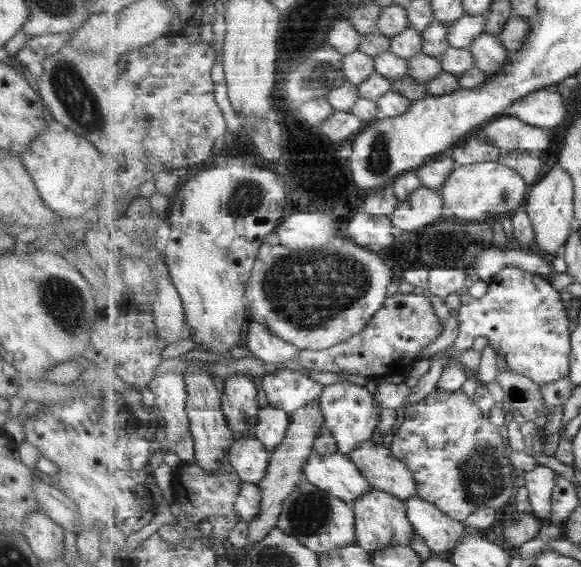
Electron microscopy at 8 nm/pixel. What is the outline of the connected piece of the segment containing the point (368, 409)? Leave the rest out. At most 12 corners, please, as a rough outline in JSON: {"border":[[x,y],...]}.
{"border":[[327,385],[326,426],[341,453],[374,439],[383,409],[365,385]]}

